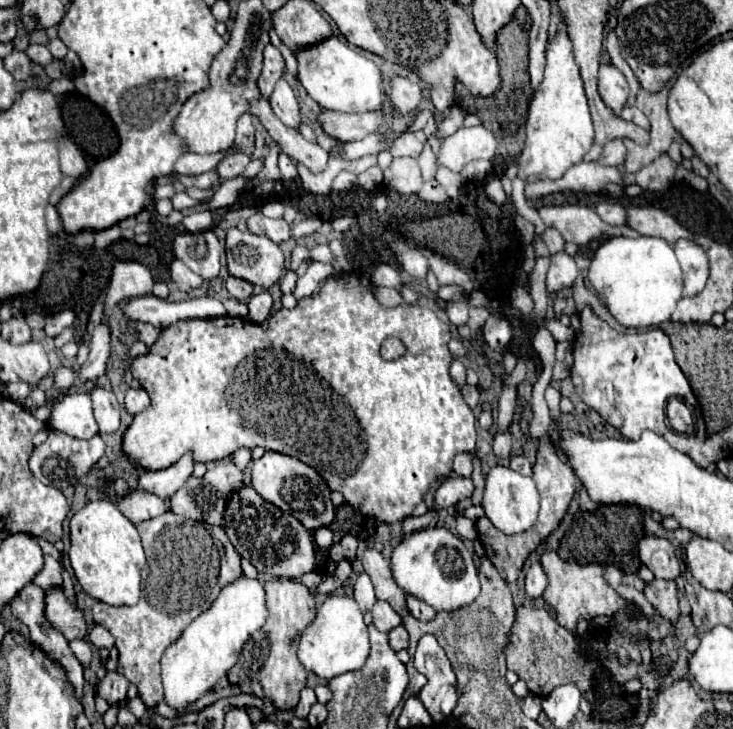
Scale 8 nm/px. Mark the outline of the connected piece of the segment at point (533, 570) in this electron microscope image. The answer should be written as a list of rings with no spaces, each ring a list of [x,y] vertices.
[[[533,562],[527,570],[527,576],[525,576],[525,590],[527,590],[527,598],[537,598],[543,594],[547,586],[547,576],[541,568],[539,562]]]

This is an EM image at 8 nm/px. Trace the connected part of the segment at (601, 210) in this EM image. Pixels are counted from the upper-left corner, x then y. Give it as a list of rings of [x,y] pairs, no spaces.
[[[599,202],[597,208],[595,208],[595,212],[607,224],[613,224],[613,226],[625,224],[625,208],[621,204],[615,204],[615,202]]]

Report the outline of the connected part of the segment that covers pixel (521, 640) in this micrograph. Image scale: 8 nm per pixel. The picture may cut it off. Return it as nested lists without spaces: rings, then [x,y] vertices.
[[[529,602],[515,608],[515,622],[511,626],[509,642],[503,648],[507,668],[527,682],[529,690],[545,698],[553,688],[561,684],[577,684],[581,692],[593,692],[593,672],[597,660],[593,654],[577,654],[575,634],[563,628],[547,610],[535,608]]]

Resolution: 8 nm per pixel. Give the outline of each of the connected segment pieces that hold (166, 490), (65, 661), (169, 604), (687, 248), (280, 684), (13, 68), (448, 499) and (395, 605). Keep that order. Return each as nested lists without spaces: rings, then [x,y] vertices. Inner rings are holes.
[[[185,452],[181,456],[181,460],[177,460],[175,464],[171,464],[169,468],[163,470],[147,470],[139,476],[139,486],[147,492],[157,494],[159,498],[169,498],[171,494],[175,494],[175,490],[179,490],[179,486],[183,486],[183,482],[193,474],[193,454]]]
[[[27,584],[27,586],[21,590],[21,594],[19,594],[9,606],[11,606],[13,616],[17,616],[23,624],[27,624],[27,628],[29,628],[29,632],[31,632],[31,642],[35,642],[35,646],[39,646],[41,650],[47,650],[47,654],[51,654],[51,658],[55,658],[57,662],[63,664],[63,668],[67,670],[69,682],[75,686],[75,696],[81,698],[81,696],[83,696],[83,666],[81,666],[81,662],[73,656],[73,652],[69,650],[65,636],[63,636],[57,628],[53,628],[53,626],[49,624],[49,620],[47,620],[47,614],[45,614],[45,590],[41,590],[37,584]]]
[[[171,510],[135,524],[147,554],[147,568],[141,582],[137,606],[113,608],[103,602],[93,606],[93,618],[115,636],[119,650],[119,672],[137,686],[139,698],[147,708],[165,700],[161,686],[159,660],[165,648],[179,638],[183,628],[193,622],[217,598],[223,586],[241,576],[241,556],[221,526],[179,518]]]
[[[681,238],[673,244],[673,250],[679,258],[681,270],[683,270],[683,278],[685,278],[685,290],[683,296],[691,296],[691,294],[699,294],[699,290],[703,290],[707,278],[709,278],[709,256],[707,250],[691,240],[691,238]]]
[[[289,578],[267,580],[265,592],[267,592],[267,608],[269,608],[269,618],[263,626],[265,638],[259,642],[257,640],[247,642],[243,646],[237,664],[229,670],[229,682],[239,684],[241,688],[245,688],[245,692],[247,692],[247,686],[249,686],[249,692],[253,692],[251,688],[261,686],[263,696],[273,700],[275,708],[289,710],[297,706],[299,692],[305,688],[305,680],[307,680],[307,672],[293,650],[293,642],[295,642],[295,636],[299,636],[299,632],[307,624],[311,624],[317,614],[315,594],[305,584]]]
[[[13,50],[9,56],[5,56],[5,58],[3,58],[3,64],[5,64],[5,68],[13,74],[13,78],[15,78],[15,80],[27,82],[27,80],[33,76],[31,60],[27,58],[27,54],[25,54],[25,52]]]
[[[449,476],[441,482],[441,486],[435,490],[435,504],[429,514],[437,514],[443,508],[453,508],[457,502],[469,498],[473,494],[473,482],[471,478],[463,476]]]
[[[367,548],[363,554],[363,568],[371,576],[371,582],[375,586],[375,594],[379,600],[385,600],[391,604],[391,608],[399,616],[407,616],[409,610],[405,606],[405,592],[397,586],[389,562],[383,558],[381,552]]]

